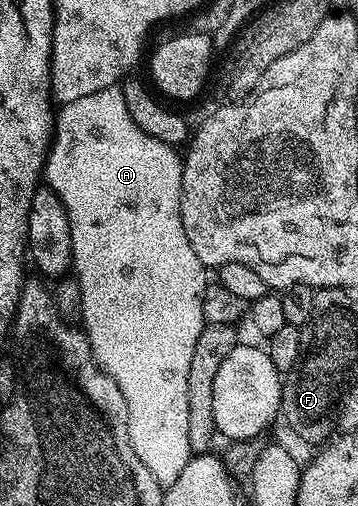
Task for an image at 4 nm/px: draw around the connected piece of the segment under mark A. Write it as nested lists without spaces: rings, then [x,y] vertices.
[[[116,85],[97,89],[97,93],[89,93],[89,97],[77,97],[77,101],[64,103],[58,108],[55,117],[55,129],[51,141],[51,149],[47,153],[45,164],[45,183],[52,191],[59,195],[63,203],[65,213],[71,222],[71,236],[73,237],[73,249],[71,250],[71,262],[73,275],[79,280],[81,289],[81,305],[83,313],[81,318],[82,330],[87,332],[87,340],[91,346],[91,352],[95,362],[121,389],[127,406],[127,432],[129,441],[133,445],[133,453],[141,457],[141,465],[153,473],[160,487],[167,488],[177,481],[181,469],[192,457],[189,445],[189,361],[193,361],[193,349],[197,345],[197,337],[201,337],[203,328],[203,314],[201,313],[201,297],[205,293],[209,282],[208,268],[193,253],[193,245],[189,245],[189,237],[185,237],[183,218],[179,216],[179,202],[181,201],[181,181],[183,180],[183,161],[180,152],[170,147],[167,143],[157,141],[157,137],[149,137],[129,117],[129,109],[125,105],[122,86]]]

